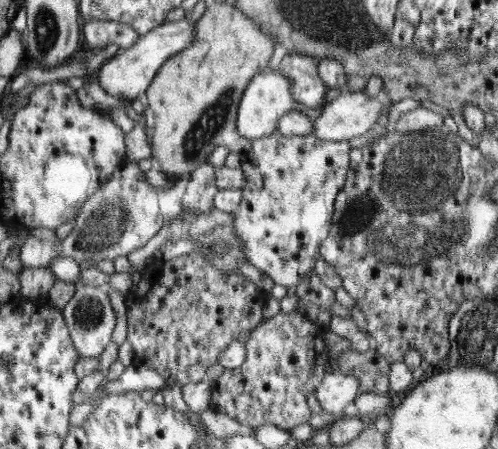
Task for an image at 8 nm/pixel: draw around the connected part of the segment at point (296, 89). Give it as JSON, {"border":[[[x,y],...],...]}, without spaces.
{"border":[[[289,52],[279,62],[279,70],[291,78],[290,96],[296,104],[304,104],[306,108],[325,105],[325,97],[331,89],[319,74],[318,61],[311,55]]]}

